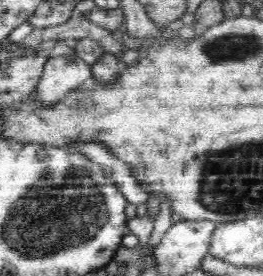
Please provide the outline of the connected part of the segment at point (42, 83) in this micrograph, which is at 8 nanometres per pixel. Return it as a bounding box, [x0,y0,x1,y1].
[34,57,93,107]

